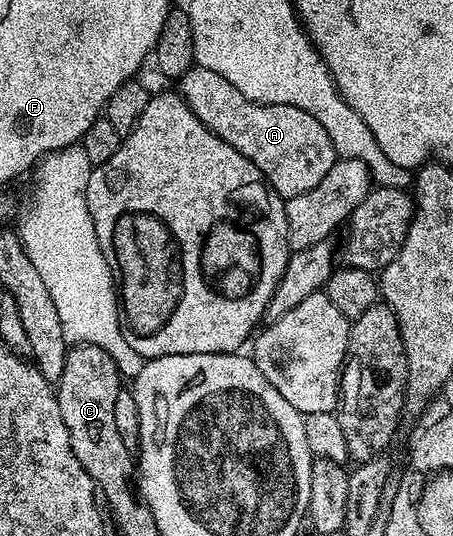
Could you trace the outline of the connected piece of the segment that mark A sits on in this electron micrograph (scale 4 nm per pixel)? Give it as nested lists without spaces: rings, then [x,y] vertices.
[[[197,66],[185,72],[177,81],[176,88],[200,122],[204,122],[212,134],[224,138],[228,146],[240,150],[244,158],[251,160],[283,200],[291,200],[296,194],[312,190],[320,178],[332,170],[336,159],[334,143],[328,130],[324,130],[312,114],[296,110],[296,106],[252,102],[244,98],[228,78],[220,78],[216,70]]]

